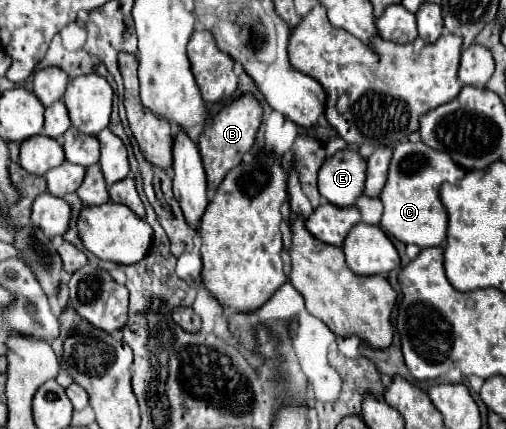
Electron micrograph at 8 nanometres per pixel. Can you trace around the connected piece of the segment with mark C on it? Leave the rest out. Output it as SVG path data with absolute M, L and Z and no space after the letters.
M403 142L393 150L393 160L389 166L389 178L381 192L381 202L385 206L381 228L401 240L403 244L417 244L419 248L441 246L447 232L447 212L441 204L441 184L459 180L467 170L453 162L445 152L437 152L423 142Z

